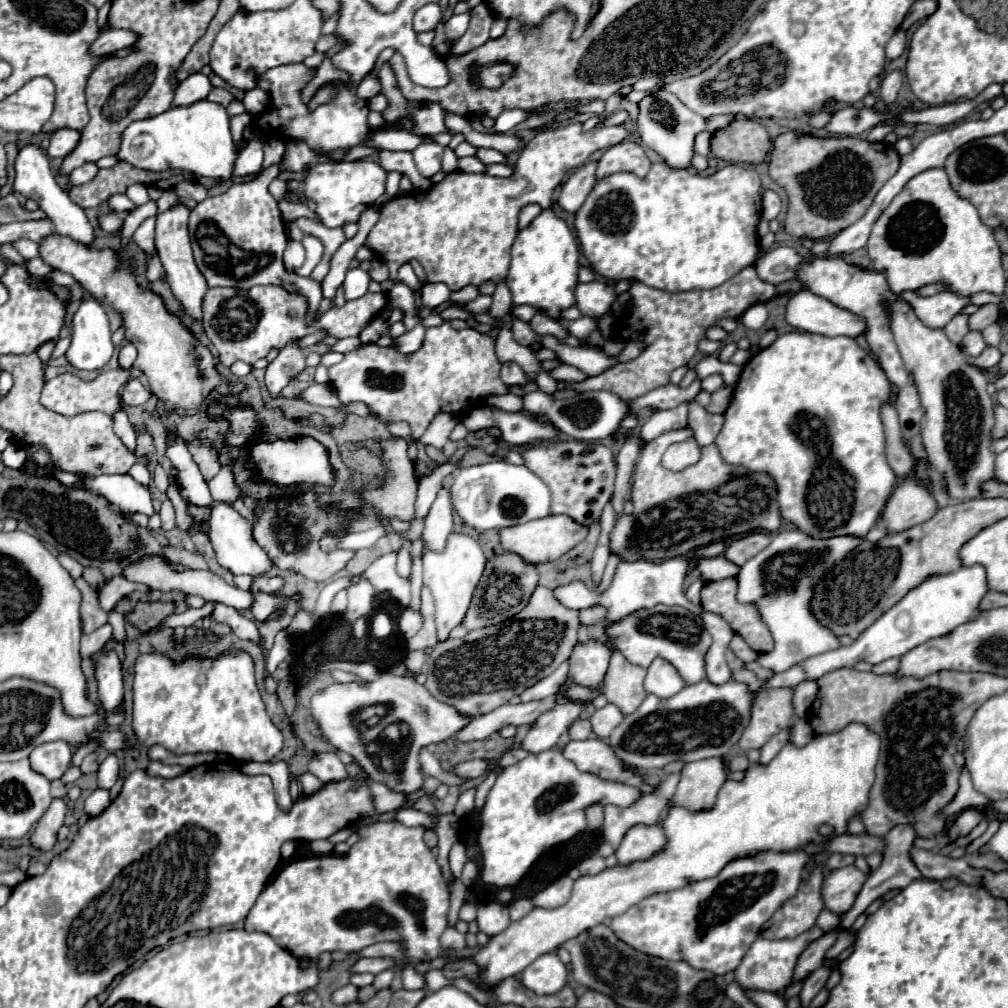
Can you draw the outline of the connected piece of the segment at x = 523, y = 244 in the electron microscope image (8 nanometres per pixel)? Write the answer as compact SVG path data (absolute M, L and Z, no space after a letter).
M552 208L542 210L524 230L518 232L512 246L512 262L506 284L514 304L530 304L542 308L550 318L558 318L560 310L574 304L574 288L578 284L578 240L568 224L554 214Z

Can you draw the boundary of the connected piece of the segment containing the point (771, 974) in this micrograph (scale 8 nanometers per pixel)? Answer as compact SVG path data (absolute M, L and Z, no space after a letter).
M814 926L810 932L804 932L800 936L796 936L794 940L764 940L764 938L758 938L748 954L742 958L740 966L734 970L734 982L744 990L744 992L750 992L750 990L762 990L762 992L778 992L782 994L786 990L786 986L790 984L792 980L792 970L794 970L794 964L796 964L796 958L800 956L800 952L816 938L822 936L822 930L818 926Z

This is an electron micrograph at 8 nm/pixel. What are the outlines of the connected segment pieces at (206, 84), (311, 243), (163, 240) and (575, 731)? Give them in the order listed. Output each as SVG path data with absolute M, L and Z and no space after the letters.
M194 72L192 76L188 76L186 80L182 80L176 88L176 94L174 94L174 106L188 106L188 104L194 104L202 98L208 96L208 92L212 92L212 82L206 74L202 72Z
M306 236L306 238L302 240L302 244L304 244L304 248L306 248L306 262L304 262L304 266L302 266L300 270L296 270L296 274L308 276L308 274L314 270L314 266L322 260L324 244L322 244L316 236Z
M176 206L176 208L160 214L158 222L156 222L154 244L156 244L156 252L162 260L162 266L166 268L168 284L170 284L176 300L180 302L184 314L190 316L192 320L202 322L202 300L204 300L204 292L208 292L208 284L206 284L202 272L196 268L196 262L192 256L190 238L188 238L188 214L190 214L190 210L186 206Z
M576 720L568 732L572 740L588 740L592 736L592 726L588 720Z

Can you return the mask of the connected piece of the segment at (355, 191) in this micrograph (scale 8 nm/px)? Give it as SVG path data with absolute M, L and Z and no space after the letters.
M356 160L356 162L322 162L312 164L310 172L304 180L304 196L316 204L316 214L324 226L336 228L346 222L356 222L360 212L376 202L378 196L384 194L386 170L372 160Z

